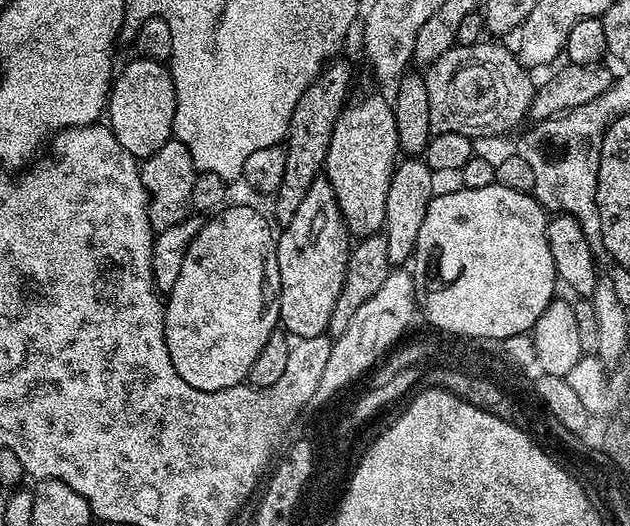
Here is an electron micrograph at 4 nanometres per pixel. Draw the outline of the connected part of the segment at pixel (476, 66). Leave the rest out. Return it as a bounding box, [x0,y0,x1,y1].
[424,43,535,136]

